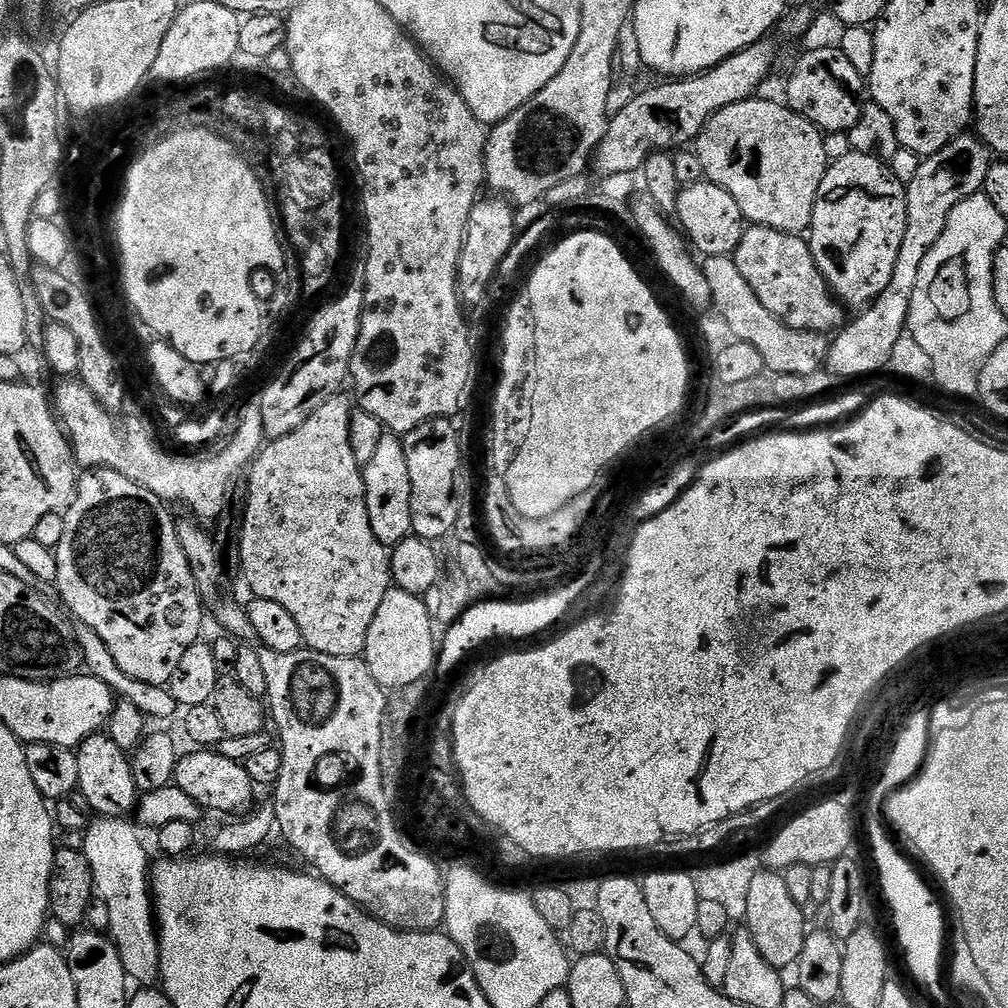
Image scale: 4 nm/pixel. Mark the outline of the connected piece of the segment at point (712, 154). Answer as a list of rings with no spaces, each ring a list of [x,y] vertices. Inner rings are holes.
[[[760,99],[743,100],[718,110],[696,137],[694,151],[702,162],[705,177],[722,186],[722,190],[738,202],[738,210],[742,210],[749,225],[761,224],[783,232],[807,233],[812,226],[818,190],[830,163],[823,150],[824,136],[820,129],[789,108],[787,103]]]

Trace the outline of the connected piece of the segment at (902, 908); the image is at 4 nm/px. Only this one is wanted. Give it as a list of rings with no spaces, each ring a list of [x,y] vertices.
[[[875,818],[869,819],[869,821],[868,836],[874,864],[882,892],[892,914],[894,928],[902,942],[902,952],[906,964],[911,974],[928,988],[931,996],[936,1001],[942,1002],[946,998],[946,990],[940,980],[940,968],[944,966],[944,960],[938,955],[938,944],[940,944],[938,910],[936,910],[930,894],[926,892],[926,888],[910,872],[914,864],[908,858],[905,859],[898,852],[899,847],[894,842],[893,845],[888,838],[889,833],[884,822]]]

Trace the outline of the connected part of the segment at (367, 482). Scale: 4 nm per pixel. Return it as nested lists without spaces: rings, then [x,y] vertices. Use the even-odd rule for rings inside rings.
[[[384,434],[375,451],[374,458],[362,468],[364,489],[366,490],[366,510],[370,514],[370,530],[374,530],[374,538],[382,542],[389,550],[401,544],[407,536],[413,535],[412,507],[410,506],[410,466],[406,466],[406,450],[403,439],[396,434]]]

